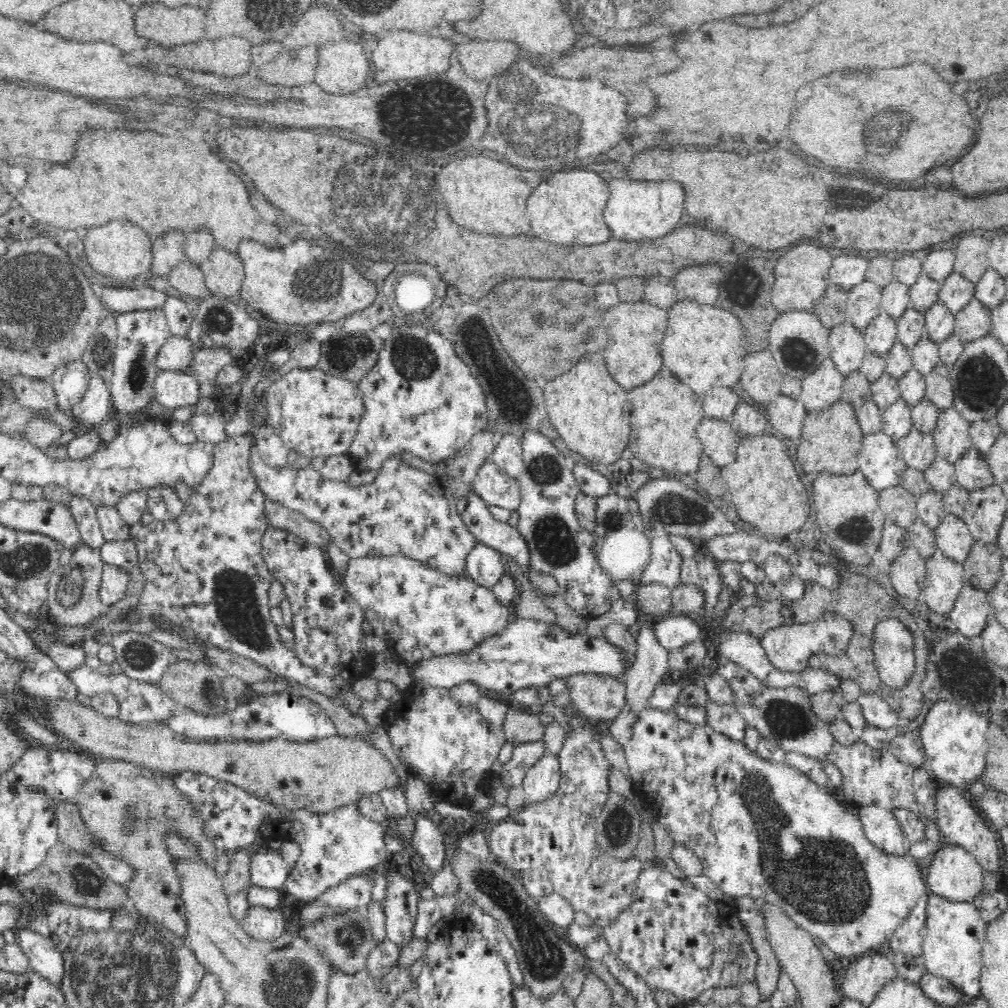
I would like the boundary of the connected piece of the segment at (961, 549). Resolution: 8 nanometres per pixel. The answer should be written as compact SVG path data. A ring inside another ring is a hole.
M947 512L935 529L937 548L955 561L963 560L972 548L974 537L961 517Z

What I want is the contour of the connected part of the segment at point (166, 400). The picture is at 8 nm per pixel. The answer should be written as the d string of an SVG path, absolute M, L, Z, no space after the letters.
M160 370L155 380L156 400L170 411L192 407L200 400L200 378L184 370Z

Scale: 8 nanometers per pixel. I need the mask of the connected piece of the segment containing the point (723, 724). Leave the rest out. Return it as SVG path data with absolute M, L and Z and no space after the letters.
M709 699L705 705L705 722L716 732L726 733L732 739L744 741L745 720L732 703L716 703Z

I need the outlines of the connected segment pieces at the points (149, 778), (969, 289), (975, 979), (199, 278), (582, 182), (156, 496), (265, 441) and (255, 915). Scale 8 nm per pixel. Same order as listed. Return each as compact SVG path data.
M98 759L76 802L82 820L98 837L102 849L135 866L137 878L130 885L124 885L133 907L149 921L185 937L187 925L180 883L163 836L168 829L184 831L186 837L196 841L201 850L199 854L206 857L211 866L221 865L222 860L203 834L203 824L195 818L195 810L173 785L172 776L128 761Z
M953 270L941 283L939 302L946 303L948 310L955 315L974 296L975 283Z
M932 894L926 913L927 934L921 955L927 970L951 982L964 997L977 997L980 995L982 951L988 922L974 903L954 903Z
M188 258L177 262L168 273L170 291L186 297L205 297L210 294L199 263Z
M560 172L550 180L533 188L527 196L526 210L532 230L538 238L552 240L556 244L580 244L590 246L612 238L603 218L603 212L610 196L604 178L592 172Z
M168 484L154 485L147 491L147 510L156 520L174 520L182 514L183 504Z
M266 425L254 433L254 450L261 456L264 462L276 468L286 468L288 465L289 449L271 427Z
M252 907L240 924L246 934L258 941L274 941L285 935L286 920L279 909Z

